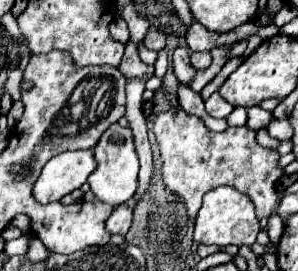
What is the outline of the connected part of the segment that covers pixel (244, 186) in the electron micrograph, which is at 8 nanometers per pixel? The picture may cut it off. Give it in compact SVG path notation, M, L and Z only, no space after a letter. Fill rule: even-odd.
M171 109L160 112L154 118L152 132L156 136L160 158L162 158L162 182L164 188L186 204L188 220L196 220L196 214L202 206L202 198L206 192L218 186L232 186L238 192L246 194L254 206L256 216L268 218L268 234L272 244L276 244L282 236L282 220L272 210L276 208L276 180L282 176L282 166L278 164L278 152L270 148L262 148L256 142L256 132L248 126L228 127L224 132L210 132L206 124L198 116L190 115L182 109Z

